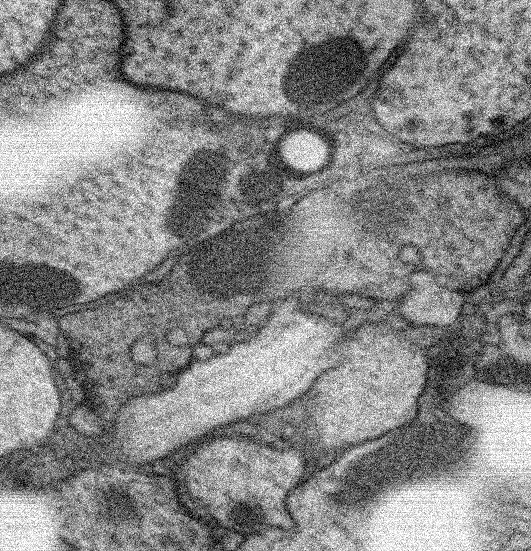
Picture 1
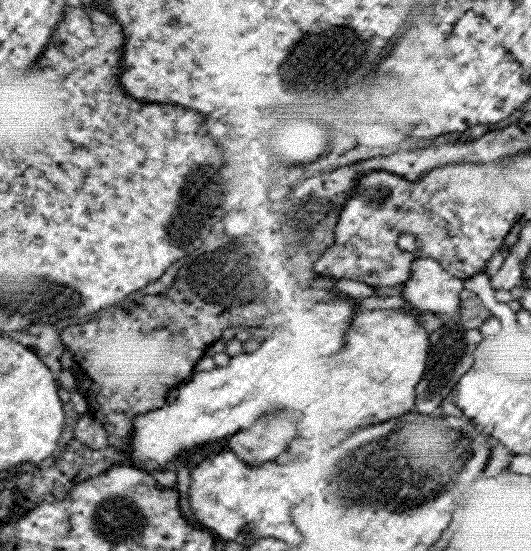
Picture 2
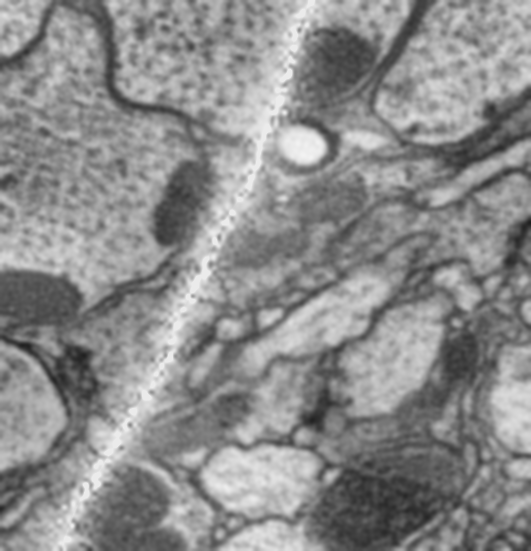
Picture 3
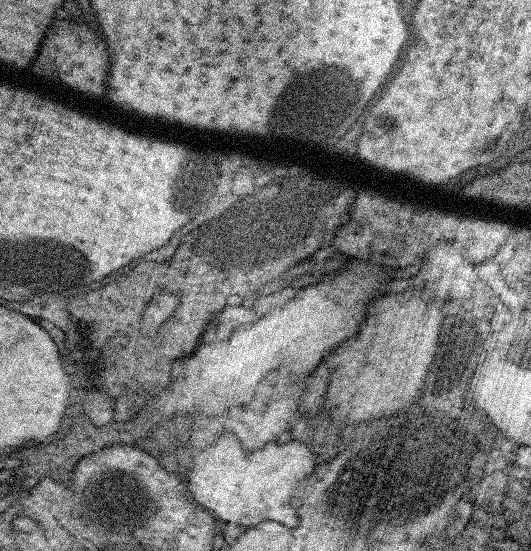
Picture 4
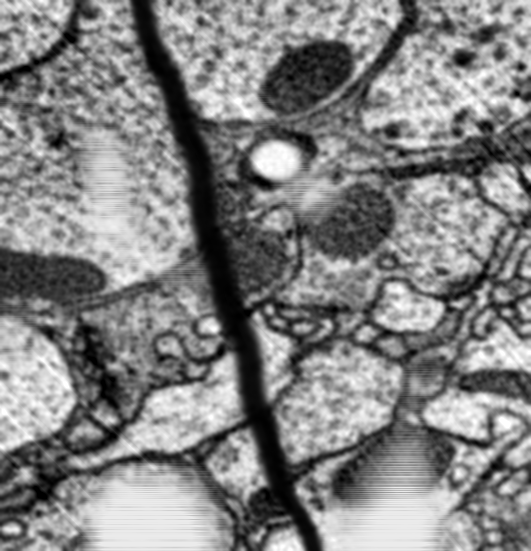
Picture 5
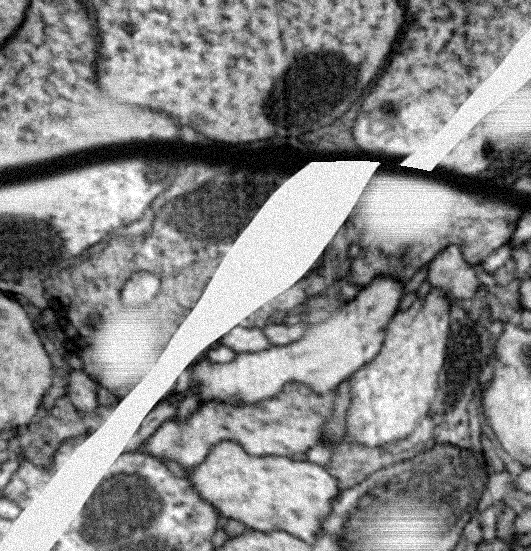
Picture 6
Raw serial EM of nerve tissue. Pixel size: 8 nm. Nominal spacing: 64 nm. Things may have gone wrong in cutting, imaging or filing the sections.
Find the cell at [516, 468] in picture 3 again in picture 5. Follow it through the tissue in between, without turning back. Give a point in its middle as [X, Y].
[520, 478]

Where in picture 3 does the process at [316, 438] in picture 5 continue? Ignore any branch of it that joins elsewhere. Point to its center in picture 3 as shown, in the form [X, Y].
[395, 360]

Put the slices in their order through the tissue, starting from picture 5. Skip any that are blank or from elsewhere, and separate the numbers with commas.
5, 1, 2, 4, 6, 3

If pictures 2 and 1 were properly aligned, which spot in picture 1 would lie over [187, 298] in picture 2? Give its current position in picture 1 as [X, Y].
[185, 286]

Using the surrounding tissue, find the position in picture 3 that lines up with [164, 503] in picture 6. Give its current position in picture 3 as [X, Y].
[165, 500]

